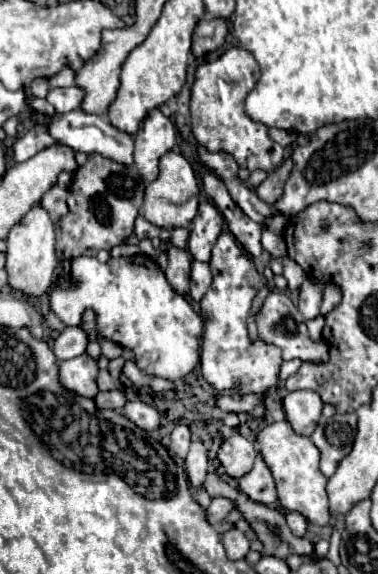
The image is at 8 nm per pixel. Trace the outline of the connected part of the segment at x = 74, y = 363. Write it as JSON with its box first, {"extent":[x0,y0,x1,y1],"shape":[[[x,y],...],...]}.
{"extent":[59,354,99,398],"shape":[[[87,354],[59,362],[61,386],[79,394],[79,396],[85,396],[85,398],[95,398],[99,392],[97,382],[95,382],[97,372],[99,372],[97,362]]]}

